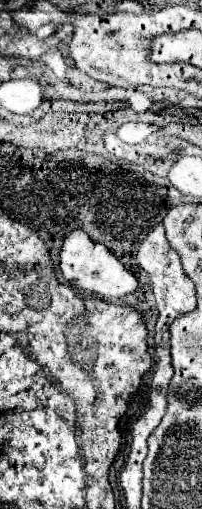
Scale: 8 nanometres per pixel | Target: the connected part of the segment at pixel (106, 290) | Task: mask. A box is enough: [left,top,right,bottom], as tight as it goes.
[60,228,138,300]

